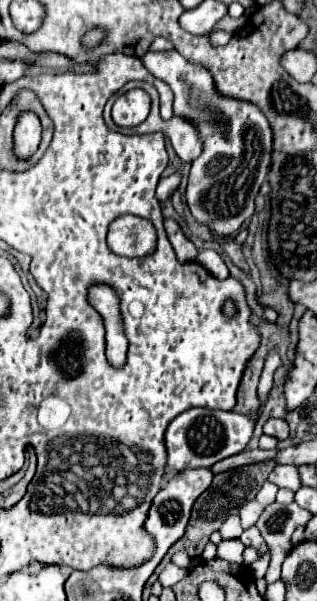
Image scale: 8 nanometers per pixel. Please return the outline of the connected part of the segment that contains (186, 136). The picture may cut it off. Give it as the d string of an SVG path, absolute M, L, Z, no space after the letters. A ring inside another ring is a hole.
M130 81L122 87L118 94L116 93L106 102L104 122L106 122L106 126L112 132L120 132L120 134L128 134L128 136L132 136L132 134L148 134L148 132L164 132L170 138L170 142L172 142L178 158L180 160L186 160L186 162L192 162L202 152L202 142L198 138L196 128L188 120L184 120L184 118L172 118L168 122L162 122L160 112L158 112L158 106L160 106L158 104L158 92L156 92L156 88L152 84L144 81L136 81L136 84L133 84L133 81ZM132 88L144 88L150 94L150 98L152 98L152 110L150 110L150 116L146 118L146 122L142 122L140 126L136 126L136 128L120 128L120 126L116 126L112 122L110 108L112 108L114 100L120 94L124 94L124 92L128 92Z

